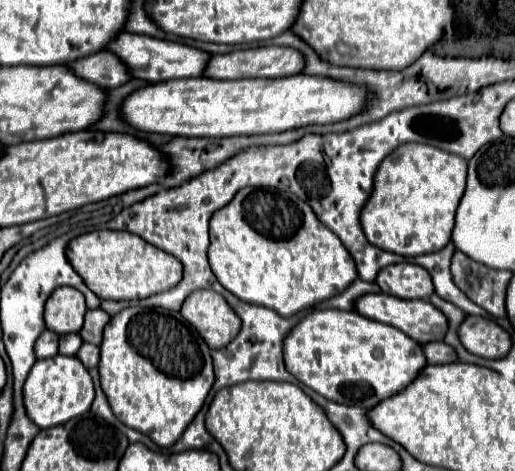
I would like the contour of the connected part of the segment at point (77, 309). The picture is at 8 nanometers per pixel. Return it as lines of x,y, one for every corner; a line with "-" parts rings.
57,287
47,299
45,325
59,335
79,333
83,327
85,311
87,307
81,291
73,287

